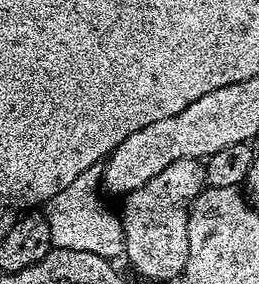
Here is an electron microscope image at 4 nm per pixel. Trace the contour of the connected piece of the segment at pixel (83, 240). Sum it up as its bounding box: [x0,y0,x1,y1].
[44,167,126,261]

